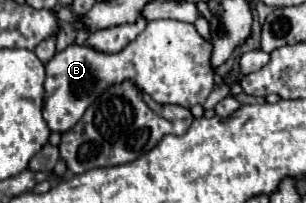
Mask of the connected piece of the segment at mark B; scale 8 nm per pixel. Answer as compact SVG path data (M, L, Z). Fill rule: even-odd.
M174 19L148 21L146 29L118 53L100 53L92 47L72 43L64 51L56 51L46 63L44 121L50 131L66 133L66 129L72 129L80 121L82 113L98 95L122 81L132 81L134 87L148 93L160 105L202 105L214 89L210 55L212 45L196 31L196 27Z

